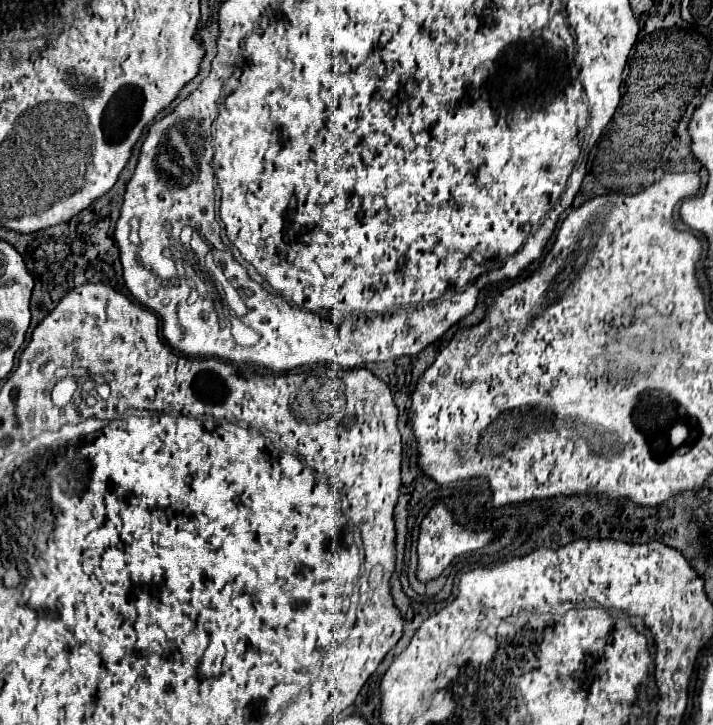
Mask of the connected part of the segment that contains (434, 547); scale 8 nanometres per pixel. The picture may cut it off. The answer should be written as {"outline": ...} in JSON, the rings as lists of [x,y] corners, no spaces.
{"outline":[[[438,504],[434,506],[428,516],[420,524],[420,536],[418,536],[418,578],[422,582],[434,580],[442,574],[442,570],[452,562],[454,556],[460,556],[464,552],[473,552],[486,546],[492,540],[498,538],[498,532],[468,532],[466,528],[458,526],[452,520],[452,512]]]}

